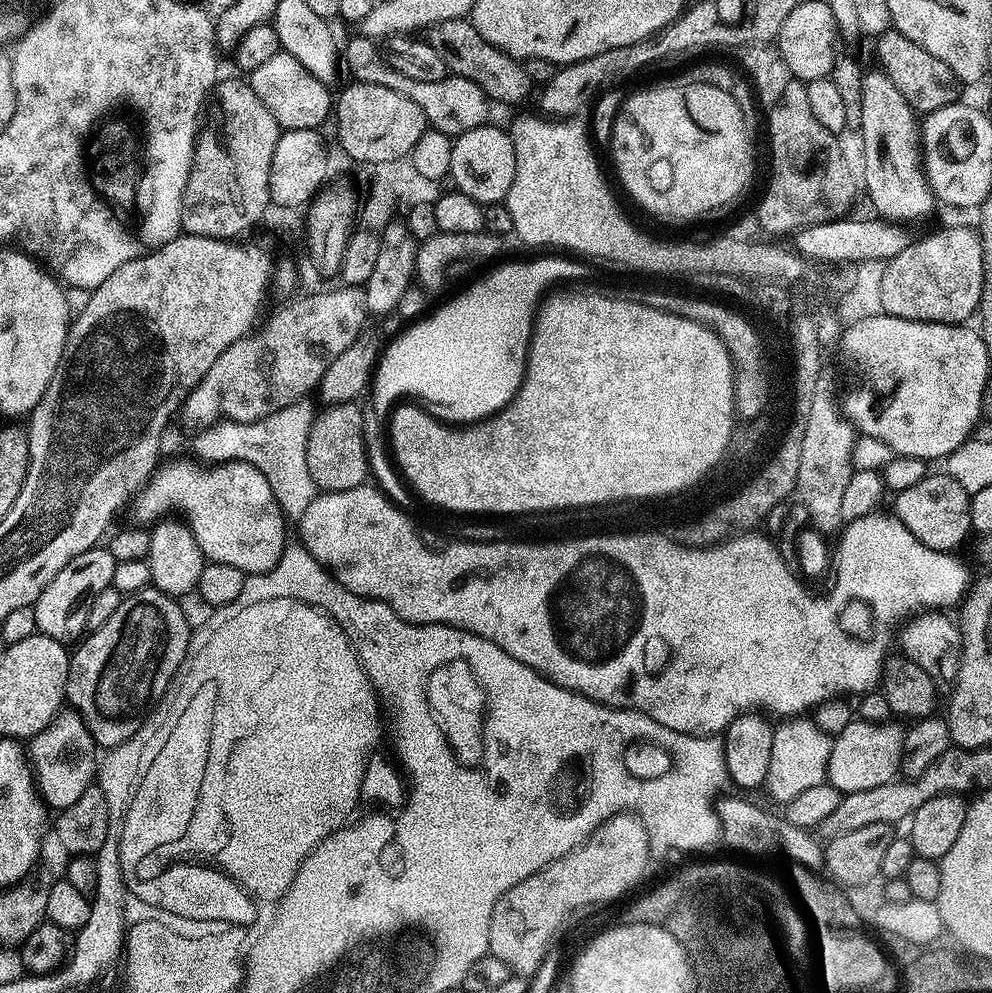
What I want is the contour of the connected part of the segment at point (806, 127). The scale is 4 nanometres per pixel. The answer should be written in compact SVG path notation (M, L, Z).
M792 79L786 86L786 90L782 90L782 98L777 104L771 105L767 109L768 112L768 140L772 143L772 173L768 176L768 189L764 192L764 197L760 200L760 205L754 209L754 215L759 220L759 227L768 232L789 232L795 233L800 229L800 218L804 216L808 202L804 204L804 200L812 198L812 188L810 188L810 180L800 176L798 170L794 170L798 166L798 162L806 162L804 160L804 152L818 152L818 160L840 160L843 158L843 152L840 149L841 141L838 139L837 133L826 130L826 126L822 126L822 122L818 122L818 118L814 118L814 110L810 110L810 97L806 94L806 83L802 80Z

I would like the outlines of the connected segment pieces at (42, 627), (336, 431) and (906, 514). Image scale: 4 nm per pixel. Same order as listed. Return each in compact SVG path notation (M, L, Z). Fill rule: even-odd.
M97 546L78 554L78 558L70 558L70 562L50 578L46 590L42 590L32 605L37 633L65 646L75 645L89 631L88 611L94 598L98 598L102 590L112 587L116 561L106 546Z
M333 404L313 419L306 442L306 466L321 493L361 487L369 479L368 449L364 438L364 416L360 404Z
M927 474L914 486L895 493L894 499L894 515L902 522L902 526L906 526L906 530L910 530L910 534L914 534L914 538L918 538L918 542L922 542L922 546L930 550L955 553L968 532L973 531L971 495L947 474Z

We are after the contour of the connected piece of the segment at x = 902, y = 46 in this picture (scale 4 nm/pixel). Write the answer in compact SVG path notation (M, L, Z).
M894 27L875 37L876 60L879 67L902 90L902 98L910 102L910 106L917 114L927 114L934 110L942 110L942 106L950 106L961 99L962 85L960 79L942 62L942 58L934 58L930 50L922 50L918 42L910 42L906 34L902 34Z

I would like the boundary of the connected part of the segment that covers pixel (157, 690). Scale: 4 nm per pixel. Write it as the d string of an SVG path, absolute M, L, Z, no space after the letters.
M151 586L127 593L118 610L75 645L64 694L101 749L118 746L142 731L188 655L190 625L176 604Z

